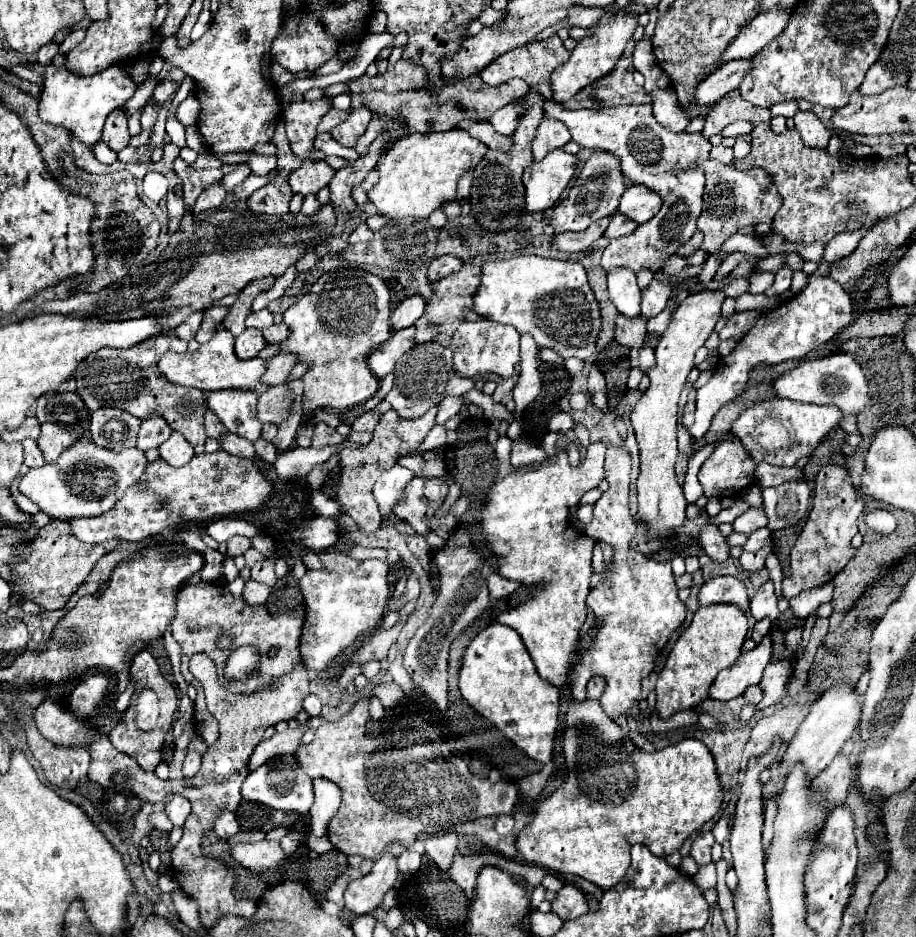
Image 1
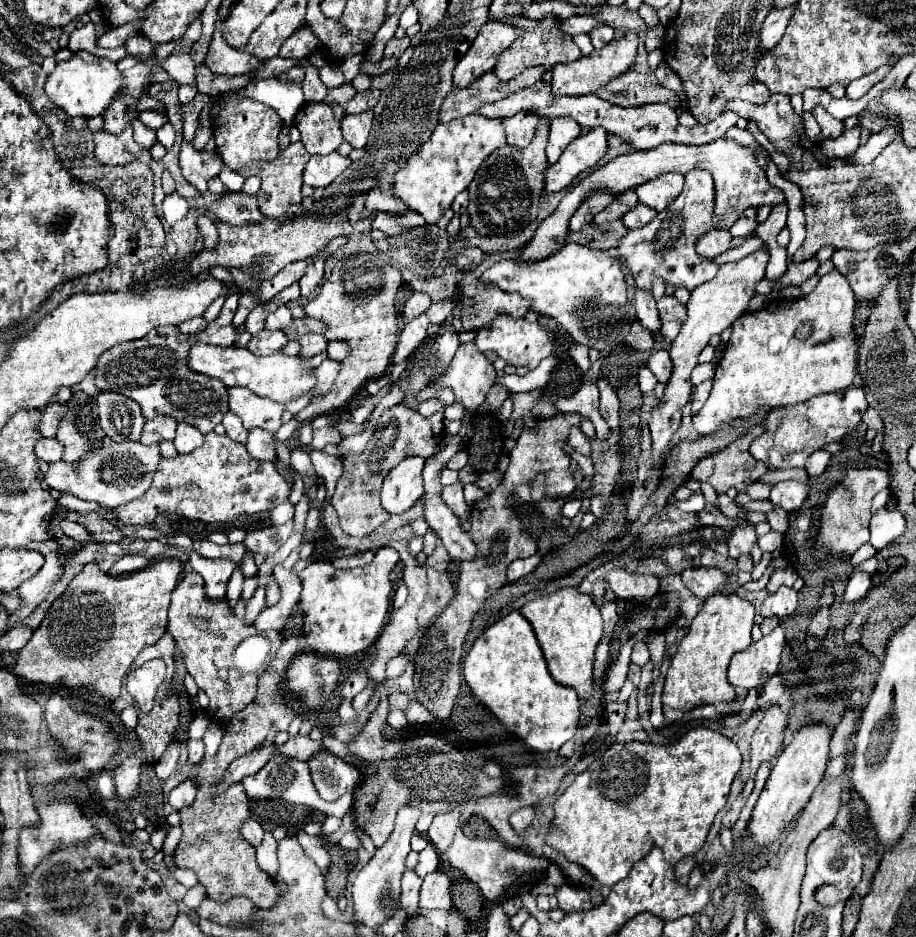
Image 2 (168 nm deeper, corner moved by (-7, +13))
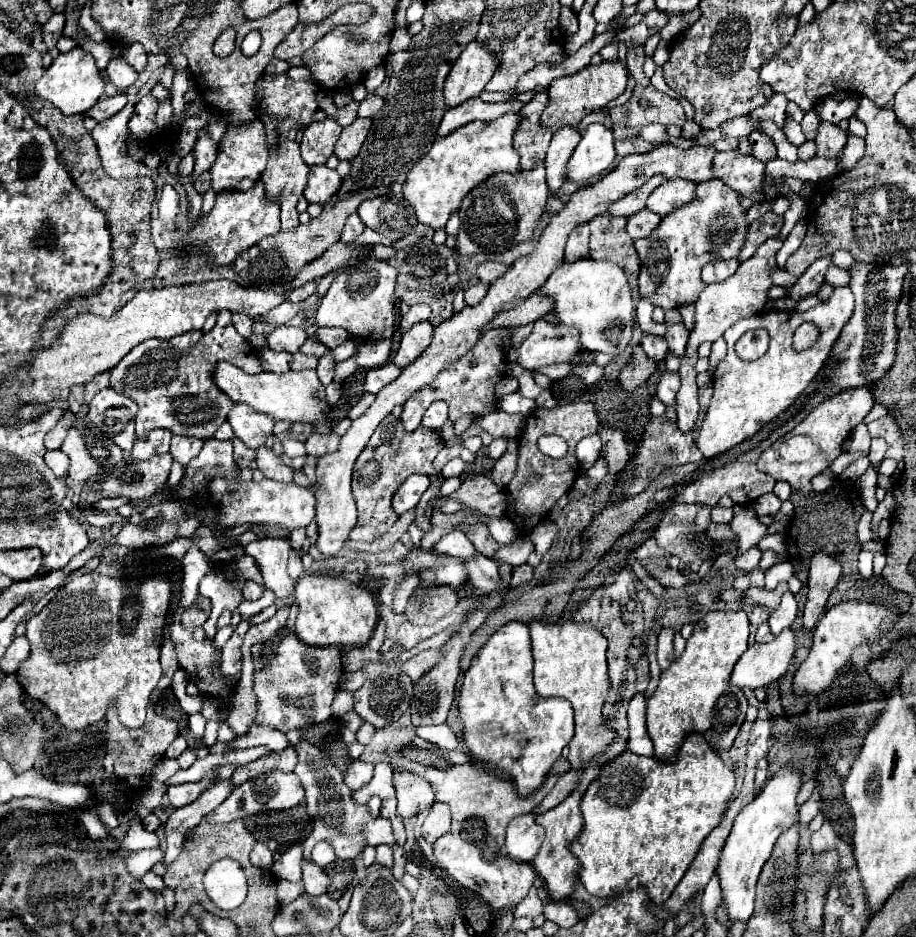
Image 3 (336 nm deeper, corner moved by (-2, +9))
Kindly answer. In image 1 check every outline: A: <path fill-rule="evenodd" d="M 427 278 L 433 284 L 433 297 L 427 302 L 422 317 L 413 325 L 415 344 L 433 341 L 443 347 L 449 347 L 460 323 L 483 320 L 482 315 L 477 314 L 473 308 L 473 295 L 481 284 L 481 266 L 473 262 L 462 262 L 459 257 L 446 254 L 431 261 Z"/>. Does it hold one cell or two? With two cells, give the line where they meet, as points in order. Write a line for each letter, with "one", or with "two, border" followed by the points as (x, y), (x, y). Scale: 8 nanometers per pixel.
A: two, border (464, 262), (458, 270), (441, 277), (433, 284)

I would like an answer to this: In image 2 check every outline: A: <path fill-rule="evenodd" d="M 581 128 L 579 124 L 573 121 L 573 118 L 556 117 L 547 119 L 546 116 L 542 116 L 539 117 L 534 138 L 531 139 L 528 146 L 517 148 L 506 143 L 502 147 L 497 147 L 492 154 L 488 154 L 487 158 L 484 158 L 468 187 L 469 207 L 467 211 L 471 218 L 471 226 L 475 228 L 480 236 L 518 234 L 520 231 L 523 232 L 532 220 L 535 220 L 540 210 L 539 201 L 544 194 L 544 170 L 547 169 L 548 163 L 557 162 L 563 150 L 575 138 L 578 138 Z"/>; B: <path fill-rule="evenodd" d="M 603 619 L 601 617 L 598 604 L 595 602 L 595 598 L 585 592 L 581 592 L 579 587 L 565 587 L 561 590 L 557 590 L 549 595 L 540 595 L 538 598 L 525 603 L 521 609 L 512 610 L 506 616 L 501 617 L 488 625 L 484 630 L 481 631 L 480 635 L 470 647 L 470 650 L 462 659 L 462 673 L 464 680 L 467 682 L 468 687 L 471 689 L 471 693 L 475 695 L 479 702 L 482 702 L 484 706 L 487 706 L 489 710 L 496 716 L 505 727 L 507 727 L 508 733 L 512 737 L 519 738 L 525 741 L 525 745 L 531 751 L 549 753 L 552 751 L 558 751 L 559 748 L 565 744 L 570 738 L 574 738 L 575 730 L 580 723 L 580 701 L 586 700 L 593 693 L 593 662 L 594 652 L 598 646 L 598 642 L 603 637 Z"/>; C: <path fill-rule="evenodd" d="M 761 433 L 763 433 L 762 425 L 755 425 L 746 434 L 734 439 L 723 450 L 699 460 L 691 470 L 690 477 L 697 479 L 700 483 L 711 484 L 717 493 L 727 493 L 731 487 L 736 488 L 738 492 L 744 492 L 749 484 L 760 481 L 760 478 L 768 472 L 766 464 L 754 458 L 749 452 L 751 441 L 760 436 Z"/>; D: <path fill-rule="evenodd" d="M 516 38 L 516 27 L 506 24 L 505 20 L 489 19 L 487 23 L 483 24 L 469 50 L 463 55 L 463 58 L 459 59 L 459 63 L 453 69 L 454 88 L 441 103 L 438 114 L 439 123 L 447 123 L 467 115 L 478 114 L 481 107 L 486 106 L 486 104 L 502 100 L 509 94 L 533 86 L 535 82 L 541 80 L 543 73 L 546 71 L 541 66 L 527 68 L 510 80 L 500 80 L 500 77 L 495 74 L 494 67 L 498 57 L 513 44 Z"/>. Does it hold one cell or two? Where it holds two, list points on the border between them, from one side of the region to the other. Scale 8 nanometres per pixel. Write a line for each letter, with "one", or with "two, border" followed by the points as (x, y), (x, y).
A: two, border (550, 119), (545, 146), (545, 157), (548, 162)
B: two, border (517, 611), (530, 624), (550, 675), (559, 683), (568, 685), (578, 695), (580, 700)
C: one
D: two, border (493, 71), (490, 70), (482, 73), (466, 85), (454, 86)

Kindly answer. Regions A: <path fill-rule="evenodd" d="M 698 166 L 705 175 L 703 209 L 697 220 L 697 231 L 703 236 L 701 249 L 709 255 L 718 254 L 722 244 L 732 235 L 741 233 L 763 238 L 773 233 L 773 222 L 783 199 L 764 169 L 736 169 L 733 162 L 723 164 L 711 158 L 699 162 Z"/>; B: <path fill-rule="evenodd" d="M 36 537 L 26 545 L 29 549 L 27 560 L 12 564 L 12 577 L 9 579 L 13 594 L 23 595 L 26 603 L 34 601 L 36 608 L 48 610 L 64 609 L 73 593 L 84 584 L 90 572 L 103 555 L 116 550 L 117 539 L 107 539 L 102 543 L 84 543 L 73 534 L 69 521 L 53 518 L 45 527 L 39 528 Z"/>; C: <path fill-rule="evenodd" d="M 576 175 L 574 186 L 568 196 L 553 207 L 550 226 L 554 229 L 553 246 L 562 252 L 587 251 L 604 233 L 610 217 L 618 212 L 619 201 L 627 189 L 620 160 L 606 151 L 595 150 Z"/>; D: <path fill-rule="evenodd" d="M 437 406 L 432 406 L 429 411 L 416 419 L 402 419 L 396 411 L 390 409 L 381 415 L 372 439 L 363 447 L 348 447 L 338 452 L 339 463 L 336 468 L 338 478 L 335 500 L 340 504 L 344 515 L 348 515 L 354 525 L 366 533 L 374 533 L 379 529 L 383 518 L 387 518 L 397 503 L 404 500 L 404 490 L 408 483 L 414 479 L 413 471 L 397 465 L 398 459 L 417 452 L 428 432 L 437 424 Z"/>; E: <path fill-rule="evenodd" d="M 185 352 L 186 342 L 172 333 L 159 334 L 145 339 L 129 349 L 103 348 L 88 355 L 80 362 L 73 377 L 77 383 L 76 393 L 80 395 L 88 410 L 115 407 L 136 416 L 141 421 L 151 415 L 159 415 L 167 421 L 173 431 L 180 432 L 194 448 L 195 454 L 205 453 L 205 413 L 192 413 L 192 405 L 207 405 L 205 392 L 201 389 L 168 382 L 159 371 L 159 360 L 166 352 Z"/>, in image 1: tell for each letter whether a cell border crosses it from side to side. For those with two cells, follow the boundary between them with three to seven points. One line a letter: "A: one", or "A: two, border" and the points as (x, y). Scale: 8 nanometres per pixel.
A: one
B: one
C: two, border (609, 217), (603, 216), (598, 218), (582, 230), (558, 232), (555, 234)
D: two, border (396, 465), (394, 464), (386, 468), (375, 480), (371, 490), (382, 518)
E: one

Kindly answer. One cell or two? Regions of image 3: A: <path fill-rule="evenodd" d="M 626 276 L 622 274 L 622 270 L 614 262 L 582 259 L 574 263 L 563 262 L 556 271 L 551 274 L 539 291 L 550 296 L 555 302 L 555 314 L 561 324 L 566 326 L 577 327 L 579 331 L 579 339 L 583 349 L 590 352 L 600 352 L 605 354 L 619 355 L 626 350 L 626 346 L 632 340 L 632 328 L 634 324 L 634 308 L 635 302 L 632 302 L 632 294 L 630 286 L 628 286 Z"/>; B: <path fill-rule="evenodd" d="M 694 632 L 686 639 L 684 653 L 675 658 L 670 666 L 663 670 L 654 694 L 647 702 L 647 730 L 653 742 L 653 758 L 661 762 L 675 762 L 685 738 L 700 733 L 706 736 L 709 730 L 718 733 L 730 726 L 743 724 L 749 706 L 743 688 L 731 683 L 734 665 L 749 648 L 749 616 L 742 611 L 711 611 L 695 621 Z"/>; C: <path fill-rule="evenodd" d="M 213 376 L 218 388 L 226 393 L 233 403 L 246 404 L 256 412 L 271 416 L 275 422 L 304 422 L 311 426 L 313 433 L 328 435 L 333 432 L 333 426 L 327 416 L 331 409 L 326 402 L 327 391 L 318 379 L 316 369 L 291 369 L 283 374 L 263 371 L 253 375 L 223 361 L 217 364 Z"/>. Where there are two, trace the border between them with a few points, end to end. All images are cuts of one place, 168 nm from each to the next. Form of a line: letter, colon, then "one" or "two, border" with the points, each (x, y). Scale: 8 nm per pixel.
A: one
B: one
C: one

